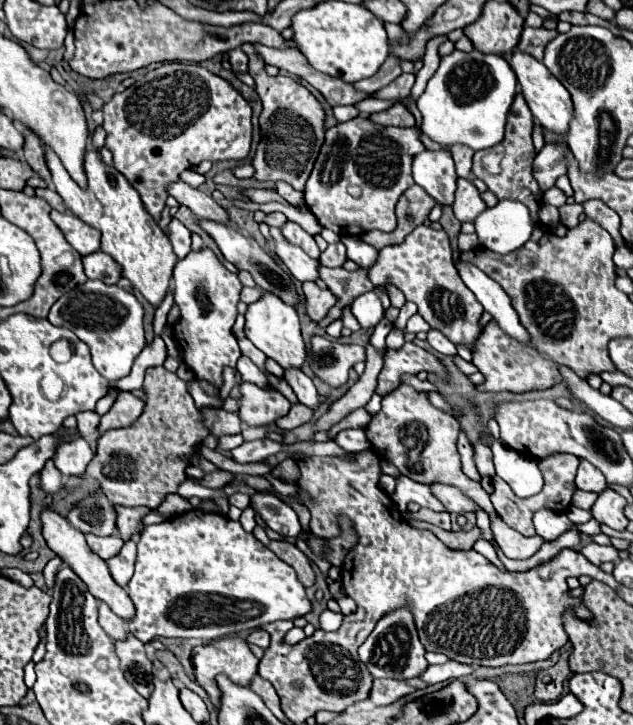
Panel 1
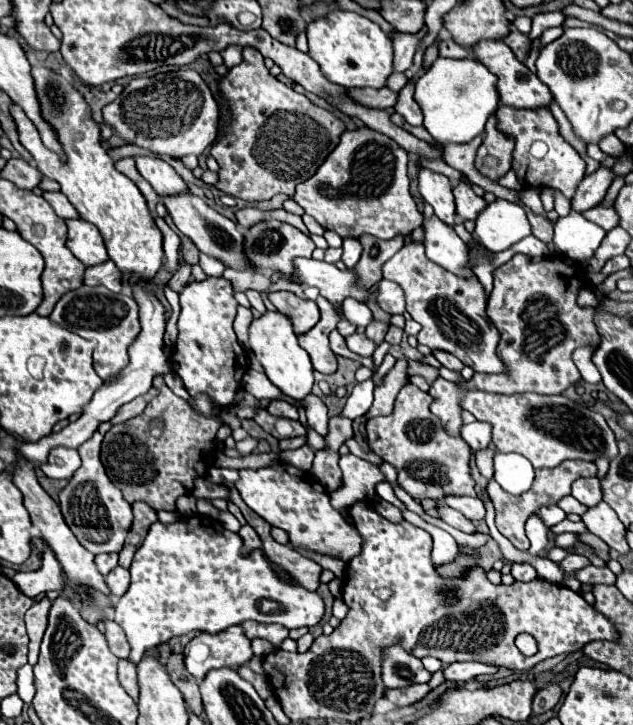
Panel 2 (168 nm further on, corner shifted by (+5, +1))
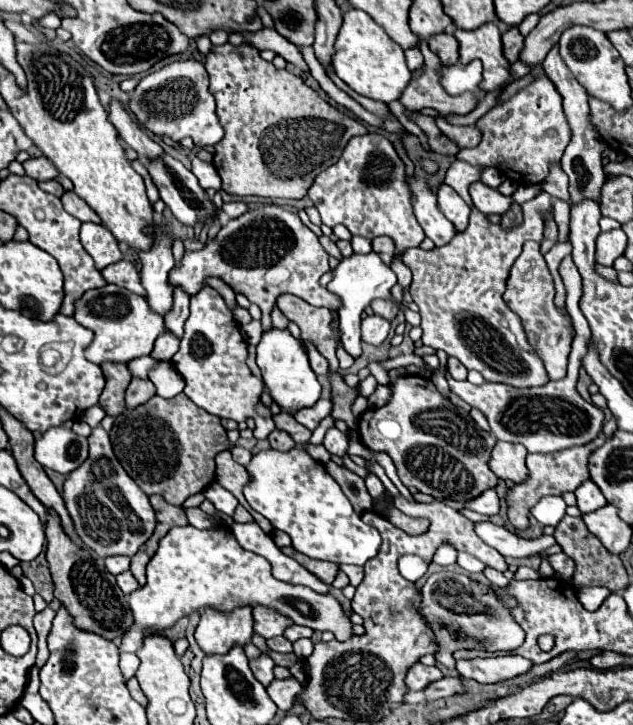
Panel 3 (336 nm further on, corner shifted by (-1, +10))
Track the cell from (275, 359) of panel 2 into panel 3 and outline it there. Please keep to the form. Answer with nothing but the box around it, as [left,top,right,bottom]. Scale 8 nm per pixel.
[257,328,321,416]

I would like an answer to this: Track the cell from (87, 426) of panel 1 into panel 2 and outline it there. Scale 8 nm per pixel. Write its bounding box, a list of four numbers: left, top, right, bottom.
[59,431,133,555]

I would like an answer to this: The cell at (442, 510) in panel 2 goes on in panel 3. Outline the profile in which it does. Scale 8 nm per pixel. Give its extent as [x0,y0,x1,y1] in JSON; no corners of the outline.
[475,522,555,558]

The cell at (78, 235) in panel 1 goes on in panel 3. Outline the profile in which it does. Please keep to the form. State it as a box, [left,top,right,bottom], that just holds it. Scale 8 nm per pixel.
[81,222,123,270]

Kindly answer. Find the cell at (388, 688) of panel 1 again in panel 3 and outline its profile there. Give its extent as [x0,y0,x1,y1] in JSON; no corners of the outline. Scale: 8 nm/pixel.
[425,678,465,700]

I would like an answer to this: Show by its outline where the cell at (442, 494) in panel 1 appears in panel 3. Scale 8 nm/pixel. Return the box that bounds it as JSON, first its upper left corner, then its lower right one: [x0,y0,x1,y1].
[465,490,499,516]

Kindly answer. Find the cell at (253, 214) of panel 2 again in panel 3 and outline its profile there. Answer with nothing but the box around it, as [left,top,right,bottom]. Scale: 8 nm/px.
[223,202,249,218]

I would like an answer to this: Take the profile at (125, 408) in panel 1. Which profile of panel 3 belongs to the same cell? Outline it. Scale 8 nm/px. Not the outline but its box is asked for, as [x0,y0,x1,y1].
[125,378,155,408]

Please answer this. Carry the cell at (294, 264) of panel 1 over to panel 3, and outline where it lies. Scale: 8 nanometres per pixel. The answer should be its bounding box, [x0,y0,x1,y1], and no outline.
[327,252,397,358]

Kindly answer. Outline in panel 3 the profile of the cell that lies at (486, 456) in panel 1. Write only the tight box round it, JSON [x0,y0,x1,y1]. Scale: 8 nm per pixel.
[489,442,527,484]

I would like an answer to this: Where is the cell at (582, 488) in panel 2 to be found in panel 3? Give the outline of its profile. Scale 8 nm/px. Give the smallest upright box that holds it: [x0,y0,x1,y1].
[575,480,607,516]

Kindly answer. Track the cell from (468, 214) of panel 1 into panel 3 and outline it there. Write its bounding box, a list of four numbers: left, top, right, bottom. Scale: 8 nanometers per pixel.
[469,182,513,214]

